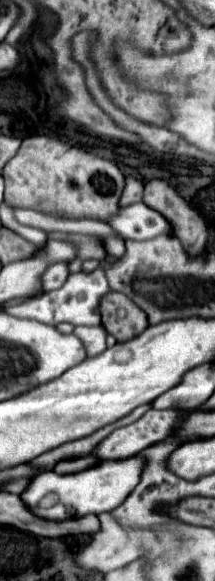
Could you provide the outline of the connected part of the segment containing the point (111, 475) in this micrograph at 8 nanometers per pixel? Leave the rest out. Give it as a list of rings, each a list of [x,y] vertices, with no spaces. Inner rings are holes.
[[[126,458],[126,460],[104,460],[84,472],[60,476],[56,472],[42,472],[26,486],[26,490],[20,494],[22,502],[28,506],[28,510],[40,518],[46,520],[70,520],[70,518],[82,518],[86,514],[102,514],[118,508],[126,496],[136,488],[140,482],[142,472],[142,460],[140,458]],[[50,496],[54,496],[54,502],[46,502]]]

